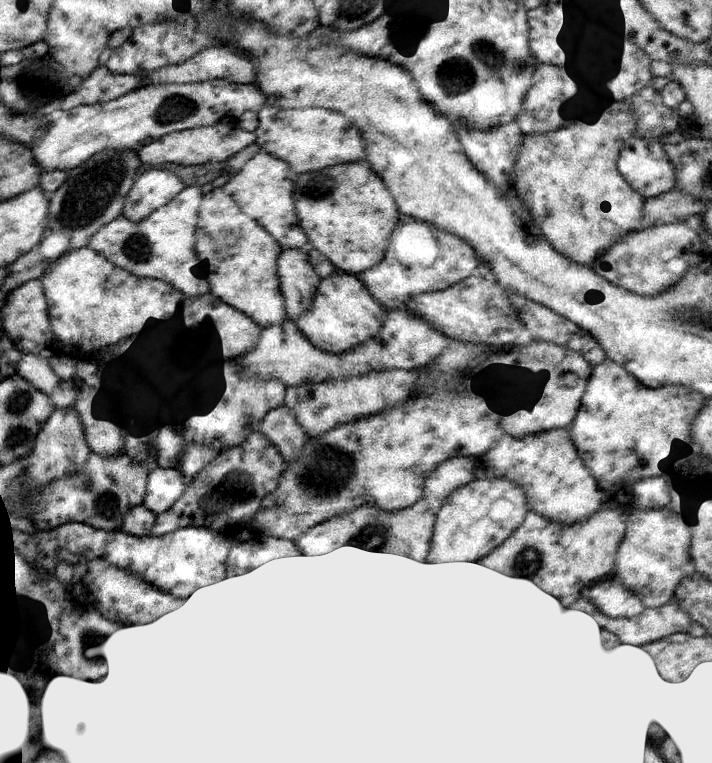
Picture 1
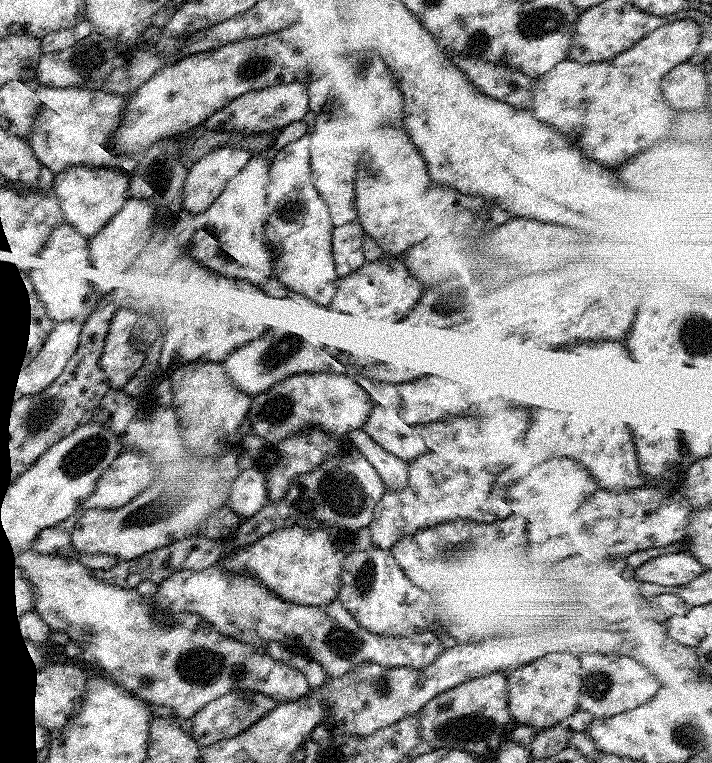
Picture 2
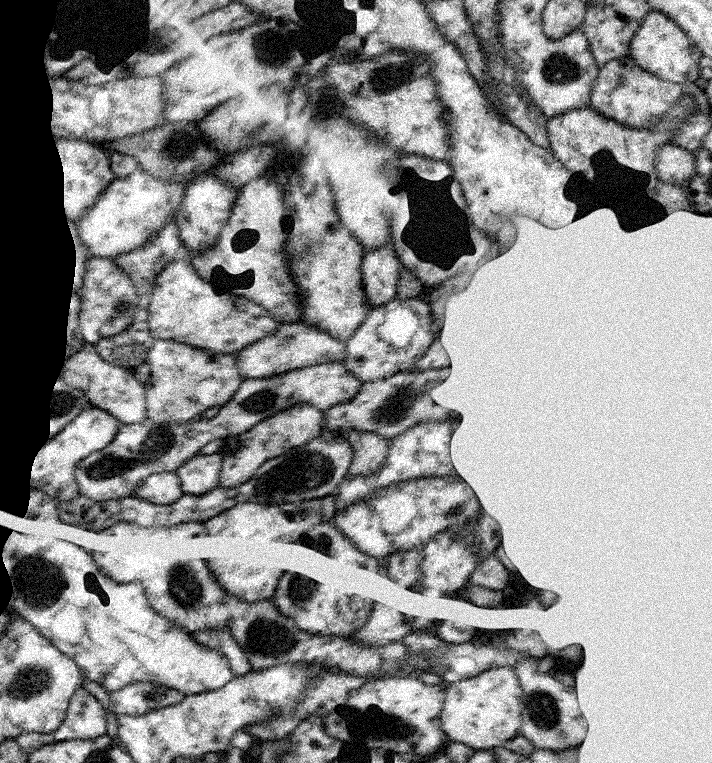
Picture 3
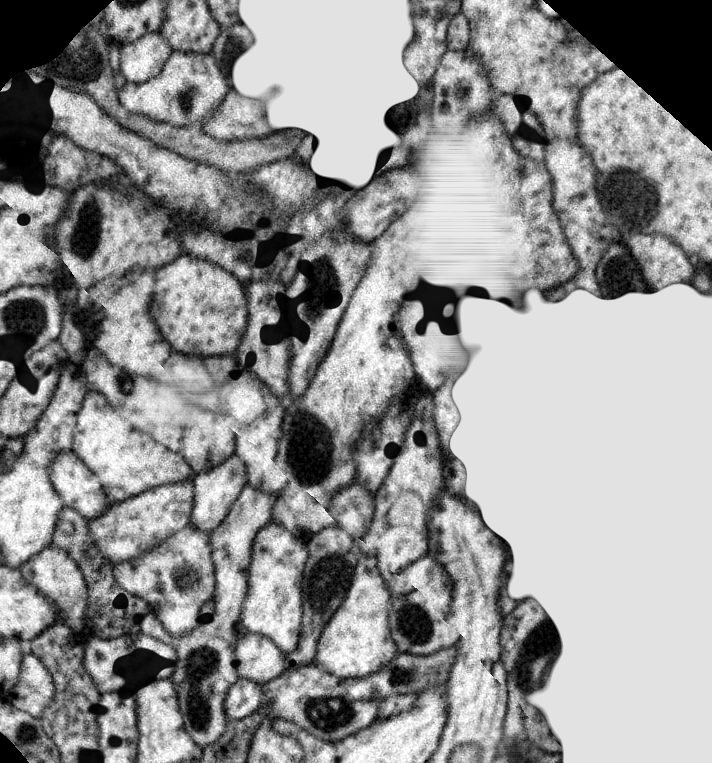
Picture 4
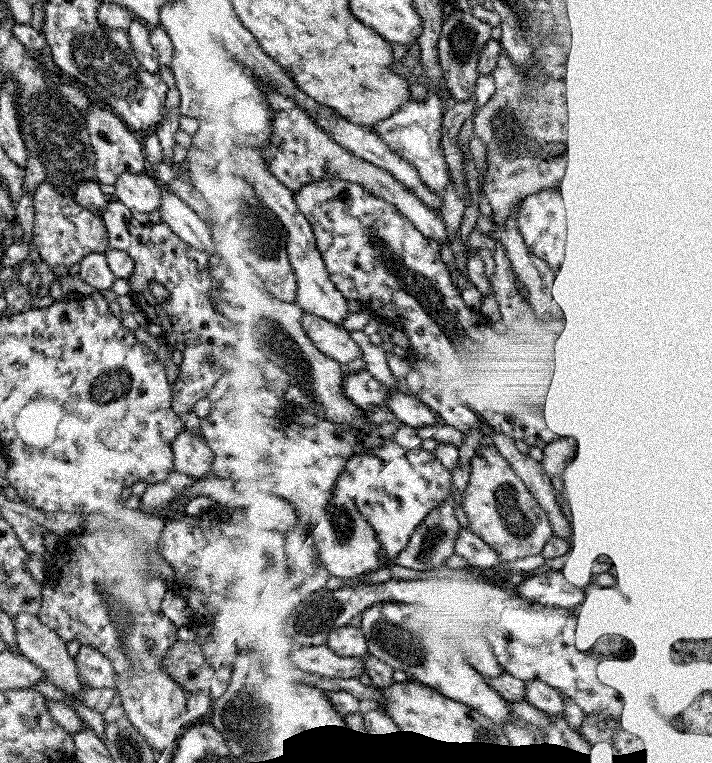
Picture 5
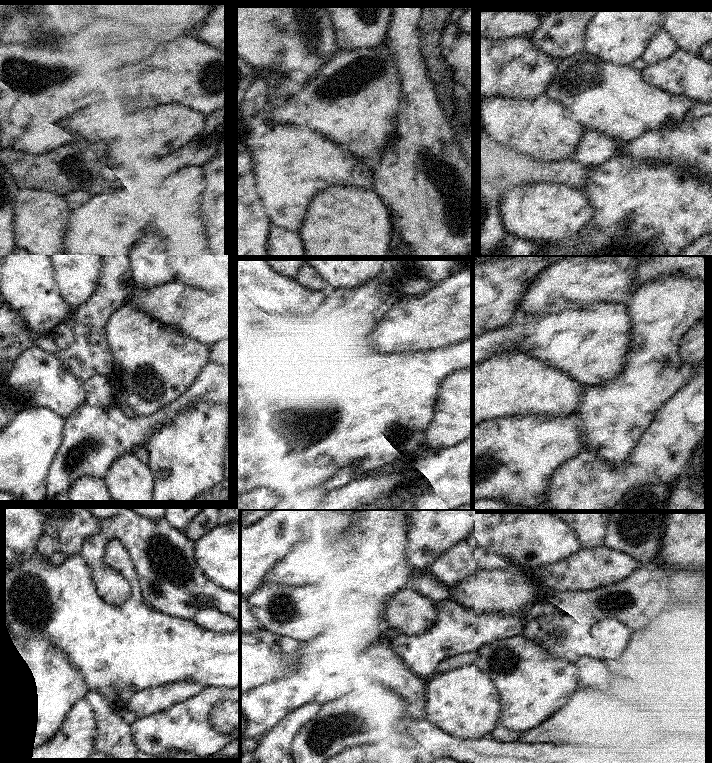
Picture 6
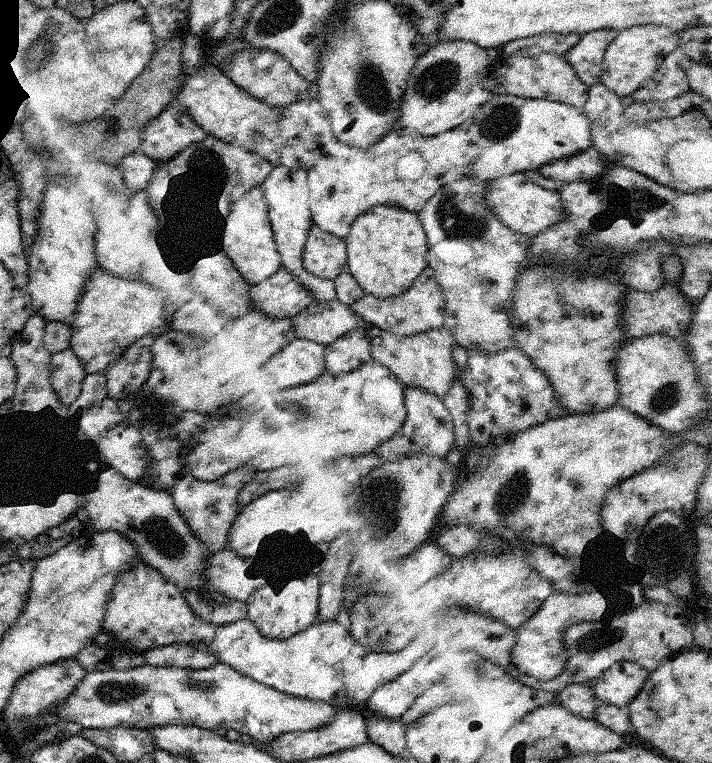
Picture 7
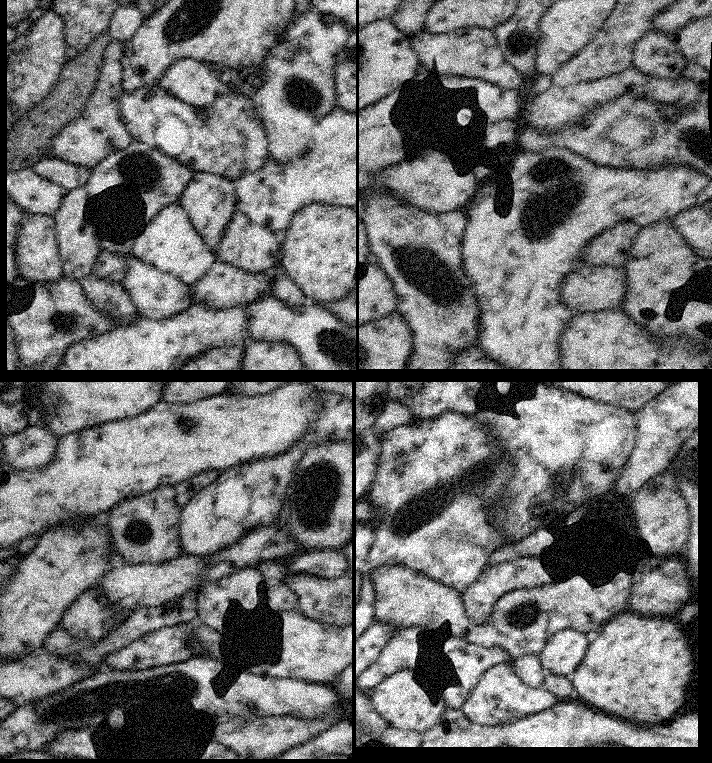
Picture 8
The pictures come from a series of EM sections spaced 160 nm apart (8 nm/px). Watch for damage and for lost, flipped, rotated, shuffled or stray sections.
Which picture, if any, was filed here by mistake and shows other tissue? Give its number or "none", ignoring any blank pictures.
5

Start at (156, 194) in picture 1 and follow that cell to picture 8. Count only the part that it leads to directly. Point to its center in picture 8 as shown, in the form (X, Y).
(159, 296)

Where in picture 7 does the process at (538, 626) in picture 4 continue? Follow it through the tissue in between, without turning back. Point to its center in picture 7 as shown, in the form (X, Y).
(349, 730)

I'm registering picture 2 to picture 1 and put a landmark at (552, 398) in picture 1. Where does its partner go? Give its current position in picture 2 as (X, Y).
(596, 324)

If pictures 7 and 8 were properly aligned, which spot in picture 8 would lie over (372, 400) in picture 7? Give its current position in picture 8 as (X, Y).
(293, 408)

